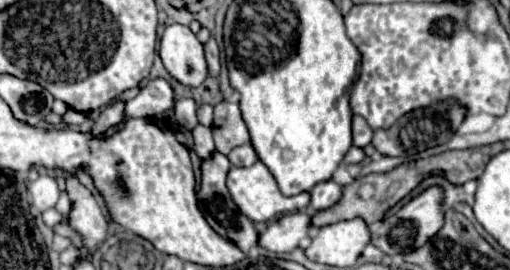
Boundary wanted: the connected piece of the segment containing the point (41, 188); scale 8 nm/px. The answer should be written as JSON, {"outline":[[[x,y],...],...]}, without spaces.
{"outline":[[[40,174],[38,180],[28,186],[28,192],[30,192],[30,198],[32,198],[32,206],[38,212],[52,208],[58,202],[58,196],[60,196],[56,180],[48,174]]]}

